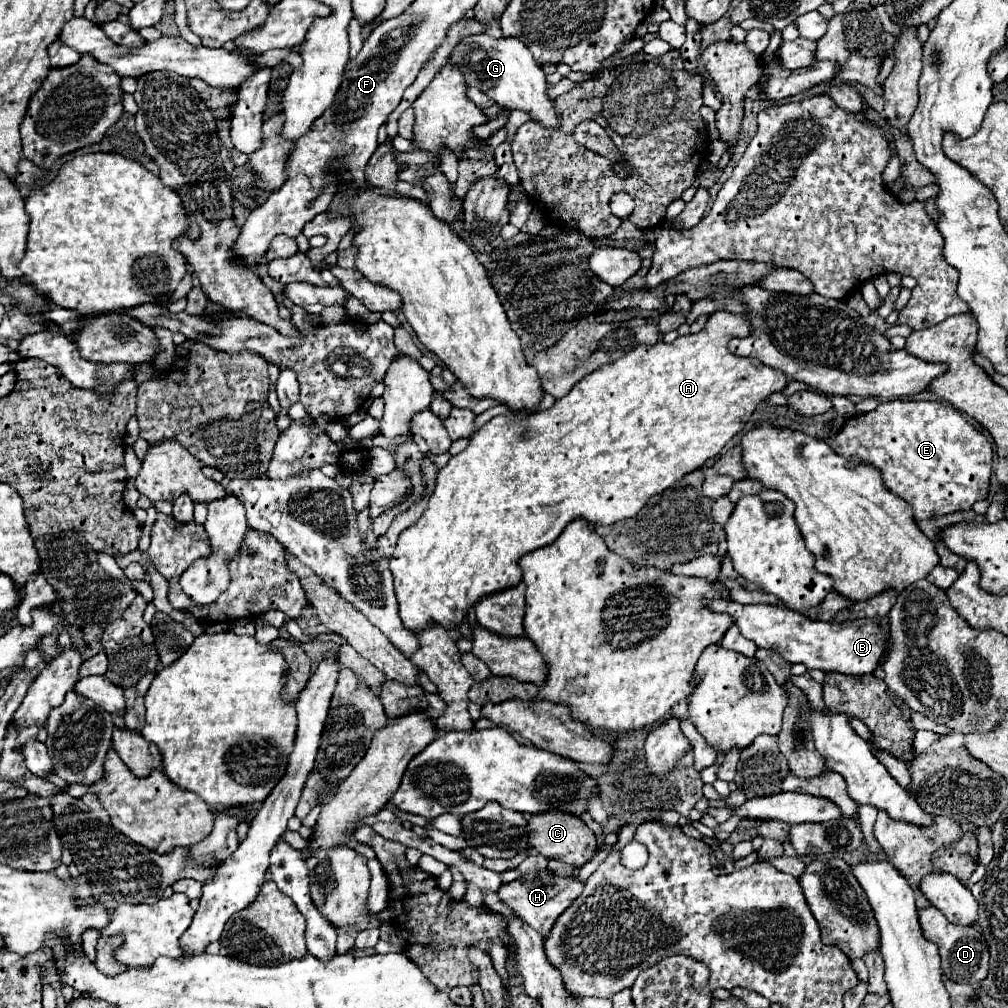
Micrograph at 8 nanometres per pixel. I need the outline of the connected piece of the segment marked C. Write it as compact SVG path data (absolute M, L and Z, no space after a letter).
M543 811L543 815L525 815L525 817L529 829L529 843L543 857L557 857L575 867L581 867L585 861L593 857L597 849L597 837L577 815L563 811Z

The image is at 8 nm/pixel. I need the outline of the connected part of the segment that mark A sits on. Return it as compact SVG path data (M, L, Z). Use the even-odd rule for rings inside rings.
M715 311L709 317L707 325L699 333L689 333L689 335L677 337L673 343L657 341L655 345L639 345L633 351L629 351L625 357L617 359L615 363L603 365L597 371L593 371L591 375L585 375L579 383L575 383L575 387L565 397L555 401L555 405L547 411L497 415L489 423L485 423L471 437L469 447L465 451L461 451L459 455L453 455L449 459L449 463L439 471L437 487L429 499L429 507L425 509L421 519L415 525L411 525L409 529L405 529L397 539L395 551L391 555L391 573L395 579L399 617L401 617L403 625L411 631L425 629L429 625L429 621L435 621L435 623L443 625L445 629L451 629L451 625L459 625L467 613L467 607L477 603L481 597L517 585L521 581L521 569L519 569L517 561L523 555L535 551L537 547L551 545L571 521L585 519L587 523L597 523L597 525L607 527L607 525L613 525L621 519L629 519L629 517L637 515L655 493L665 491L675 481L683 479L683 475L701 467L707 459L717 457L719 451L725 447L725 443L735 433L739 433L743 429L749 415L755 411L757 403L775 391L783 391L783 387L787 385L787 377L783 373L759 363L757 359L737 357L727 349L727 341L731 337L743 337L749 333L747 321L749 319L747 317L743 319L743 315L733 315L727 311Z

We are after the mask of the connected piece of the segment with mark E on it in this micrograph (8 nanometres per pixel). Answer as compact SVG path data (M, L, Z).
M895 399L883 401L875 411L853 415L837 433L835 441L827 441L831 449L843 457L867 461L875 465L883 473L885 485L905 501L913 505L915 521L923 519L937 519L955 511L969 511L975 501L987 497L989 477L991 477L991 461L993 449L989 439L975 429L965 417L953 409L951 405L939 401L909 401L909 399Z

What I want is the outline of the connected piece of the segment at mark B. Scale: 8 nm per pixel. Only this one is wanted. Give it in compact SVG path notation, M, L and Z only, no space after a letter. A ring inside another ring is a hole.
M705 599L709 609L729 613L741 635L755 641L757 647L779 653L789 663L803 663L807 669L837 671L845 675L865 675L881 663L887 647L887 633L881 631L879 621L863 619L855 623L813 621L783 605L741 605L731 599Z

